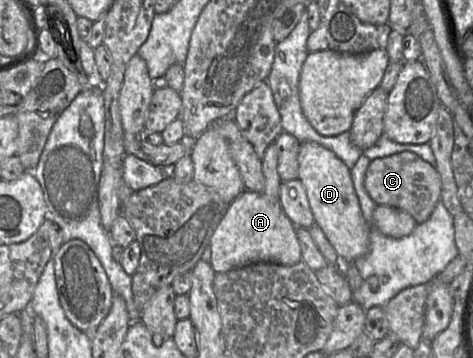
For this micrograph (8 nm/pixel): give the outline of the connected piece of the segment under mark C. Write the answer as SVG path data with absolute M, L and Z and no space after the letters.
M410 151L371 160L366 170L364 187L377 205L407 212L418 224L429 219L441 200L441 177L438 171Z

